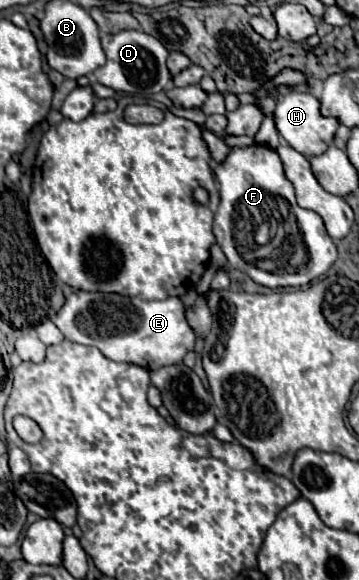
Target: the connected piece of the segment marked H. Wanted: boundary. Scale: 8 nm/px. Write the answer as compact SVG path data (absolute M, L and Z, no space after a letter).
M289 92L283 94L277 100L275 112L273 112L273 120L275 120L275 128L279 130L281 138L287 140L287 144L301 152L303 156L319 156L327 150L329 144L333 144L333 134L339 128L339 122L335 118L323 118L319 114L319 100L315 96L311 96L309 92Z

